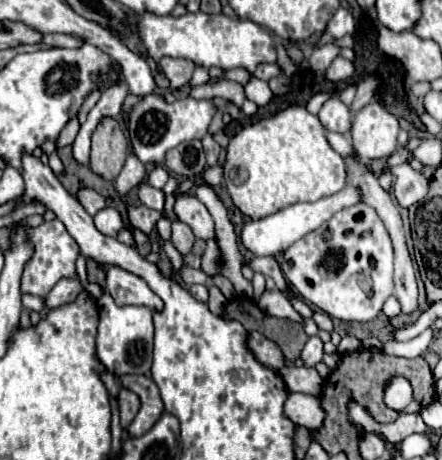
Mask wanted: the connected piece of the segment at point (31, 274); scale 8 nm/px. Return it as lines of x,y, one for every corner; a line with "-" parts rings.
59,219
45,221
39,227
27,227
27,237
33,245
33,255
31,255
31,261
27,261
27,265
23,267
21,293
29,293
29,295
37,295
41,299
47,299
47,293
57,285
59,279
77,277
75,261
79,255
79,245
67,233
65,225

